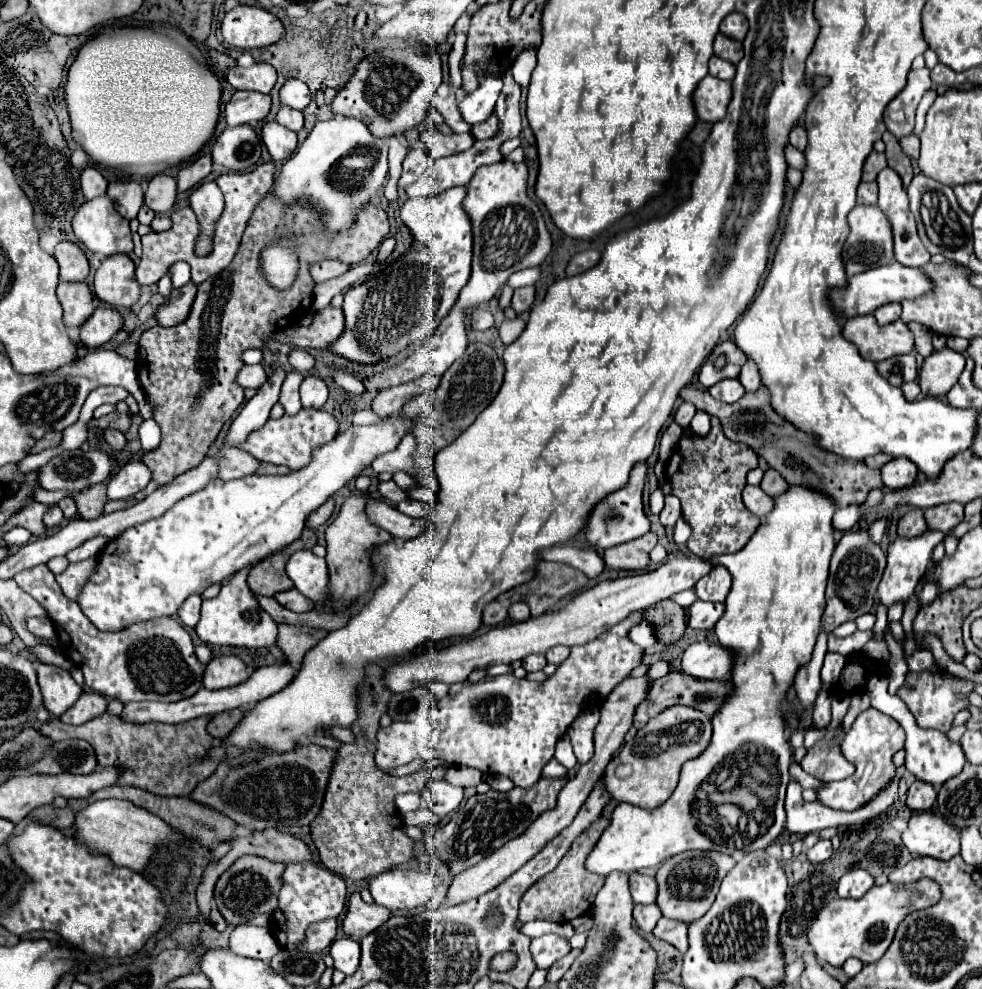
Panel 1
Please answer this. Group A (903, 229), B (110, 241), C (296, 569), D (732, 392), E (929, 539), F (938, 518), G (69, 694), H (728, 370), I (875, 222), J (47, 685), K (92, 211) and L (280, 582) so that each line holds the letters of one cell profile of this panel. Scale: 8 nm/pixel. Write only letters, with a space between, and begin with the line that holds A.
A
B K
C
D
E
F
G J
H
I
L

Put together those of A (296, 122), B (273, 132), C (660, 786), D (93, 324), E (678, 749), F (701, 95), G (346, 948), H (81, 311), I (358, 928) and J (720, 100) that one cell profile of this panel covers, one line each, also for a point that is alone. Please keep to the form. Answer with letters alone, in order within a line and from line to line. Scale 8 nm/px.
A
B
C E
D
F J
G
H
I

